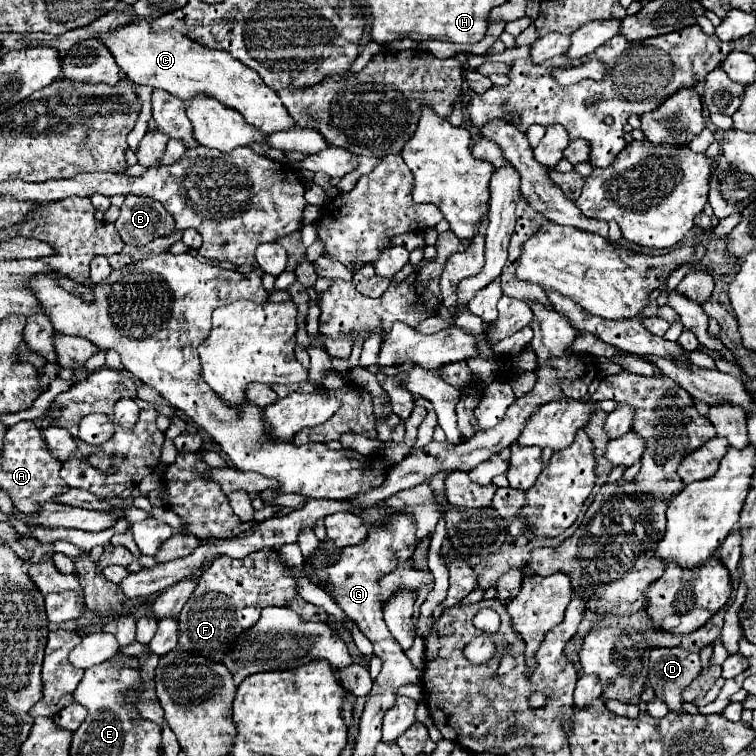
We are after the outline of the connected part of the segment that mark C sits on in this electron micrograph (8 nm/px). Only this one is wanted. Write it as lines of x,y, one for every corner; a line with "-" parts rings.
148,21
128,23
116,33
106,33
98,39
102,39
104,45
110,49
118,67
138,85
160,87
182,99
184,103
190,103
194,97
200,95
212,97
222,105
236,109
250,125
262,129
264,133
286,131
296,125
282,105
278,93
270,89
254,69
242,65
226,51
198,45
178,31
154,33
150,31

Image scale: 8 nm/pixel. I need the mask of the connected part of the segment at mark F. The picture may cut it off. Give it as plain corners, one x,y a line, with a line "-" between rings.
260,549
242,559
218,555
198,577
194,593
178,615
178,647
190,651
192,655
222,661
222,657
228,653
228,647
234,645
238,635
250,629
254,621
258,621
260,611
268,605
292,607
304,621
328,621
328,615
322,607
316,607
298,595
296,577
288,573
290,569
280,561
278,551
274,549

